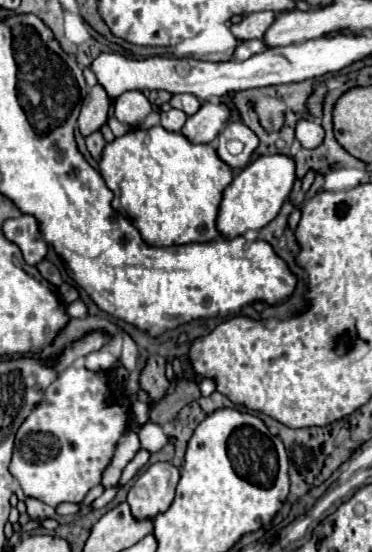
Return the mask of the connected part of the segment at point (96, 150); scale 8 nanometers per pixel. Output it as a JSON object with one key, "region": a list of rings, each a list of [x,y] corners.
{"region":[[[92,133],[92,135],[86,137],[86,147],[88,147],[88,151],[90,151],[90,155],[92,155],[94,161],[100,161],[104,145],[106,145],[106,141],[104,141],[102,133]]]}

